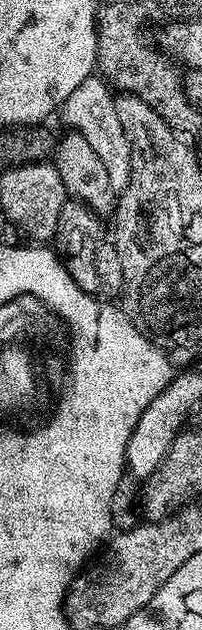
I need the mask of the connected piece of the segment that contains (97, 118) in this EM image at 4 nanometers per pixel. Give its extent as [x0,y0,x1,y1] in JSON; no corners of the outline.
[62,77,131,193]

